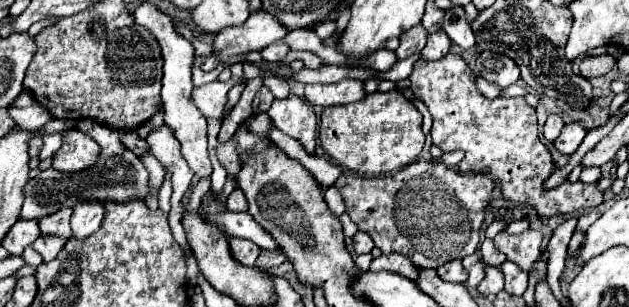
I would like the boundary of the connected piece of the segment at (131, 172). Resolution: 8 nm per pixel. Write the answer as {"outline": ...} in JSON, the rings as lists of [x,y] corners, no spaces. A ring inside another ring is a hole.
{"outline":[[[83,119],[73,125],[73,129],[81,129],[91,139],[101,145],[101,157],[97,163],[83,173],[59,173],[55,169],[41,171],[35,179],[29,179],[25,185],[25,203],[23,203],[23,219],[41,219],[51,215],[63,207],[75,207],[81,201],[145,201],[149,195],[149,173],[145,165],[121,143],[119,133],[99,125],[91,119]]]}

